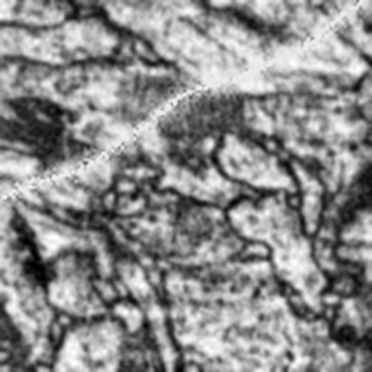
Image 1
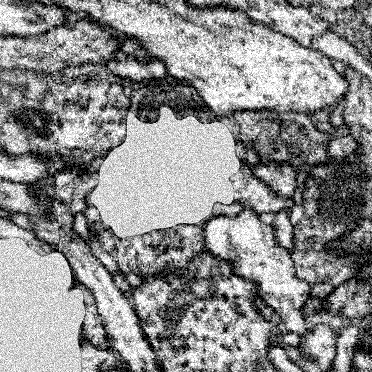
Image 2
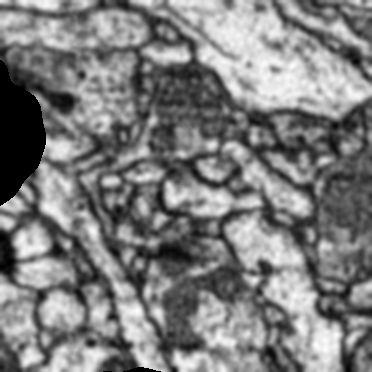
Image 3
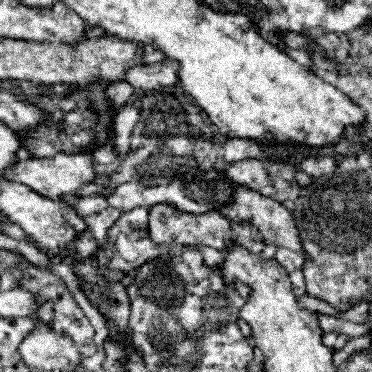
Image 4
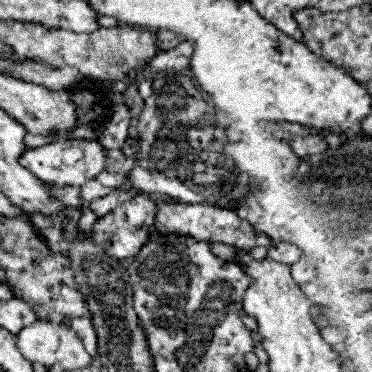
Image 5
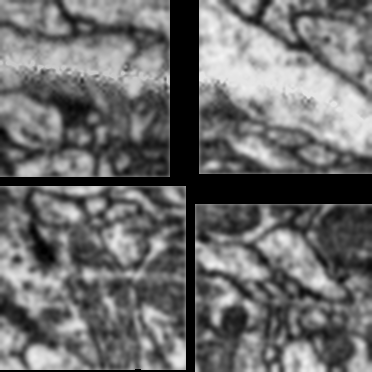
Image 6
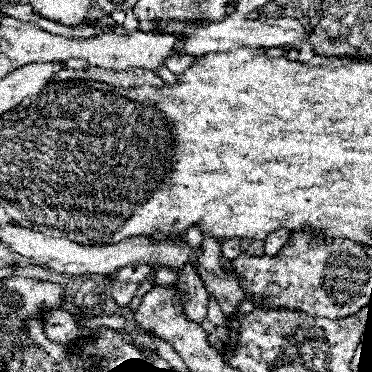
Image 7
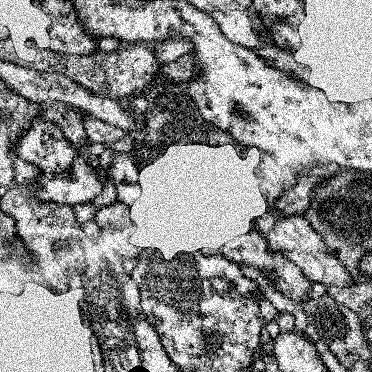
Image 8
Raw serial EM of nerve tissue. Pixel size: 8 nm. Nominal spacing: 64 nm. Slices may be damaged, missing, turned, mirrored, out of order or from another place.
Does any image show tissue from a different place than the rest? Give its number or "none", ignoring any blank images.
7

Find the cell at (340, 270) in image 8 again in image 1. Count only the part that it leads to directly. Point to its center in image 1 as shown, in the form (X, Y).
(241, 157)

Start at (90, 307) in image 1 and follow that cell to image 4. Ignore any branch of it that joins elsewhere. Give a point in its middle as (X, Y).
(52, 353)

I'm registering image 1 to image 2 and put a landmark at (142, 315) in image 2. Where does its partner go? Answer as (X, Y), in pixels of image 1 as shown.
(167, 301)

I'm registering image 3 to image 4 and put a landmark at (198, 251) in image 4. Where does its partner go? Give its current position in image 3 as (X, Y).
(215, 227)

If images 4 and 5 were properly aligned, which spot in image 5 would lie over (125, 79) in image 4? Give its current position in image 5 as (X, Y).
(131, 66)

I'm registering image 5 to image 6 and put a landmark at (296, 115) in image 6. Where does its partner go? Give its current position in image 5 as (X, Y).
(275, 106)

